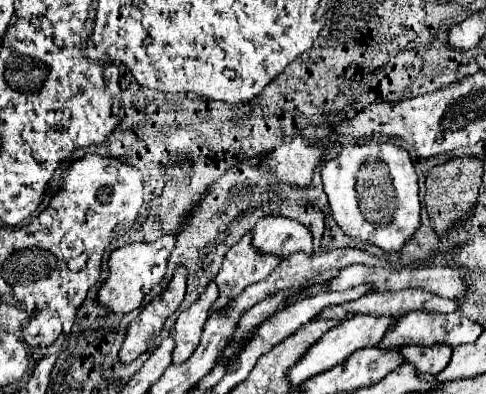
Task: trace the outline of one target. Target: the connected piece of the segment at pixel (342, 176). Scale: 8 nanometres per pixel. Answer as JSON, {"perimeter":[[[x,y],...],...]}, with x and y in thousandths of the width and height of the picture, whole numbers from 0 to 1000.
{"perimeter":[[[772,358],[759,368],[706,368],[702,388],[665,419],[660,459],[685,556],[726,607],[759,612],[788,637],[825,637],[829,617],[862,581],[858,439],[829,373]]]}

